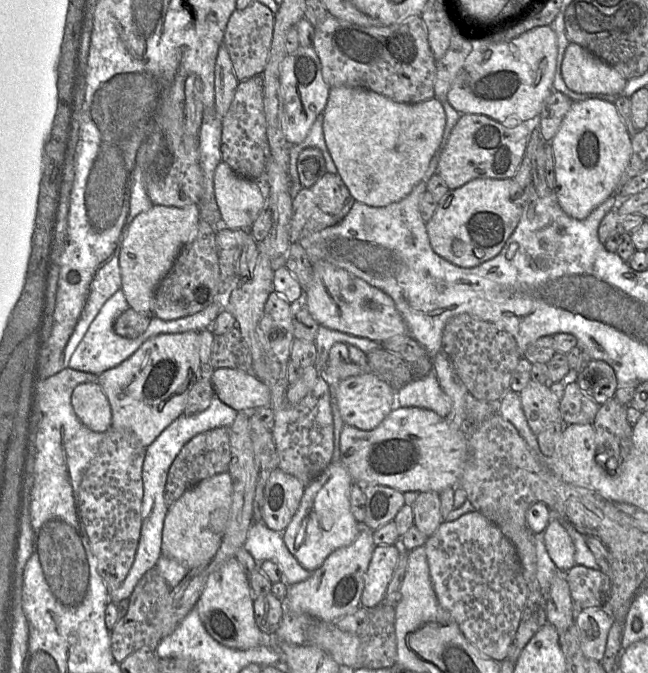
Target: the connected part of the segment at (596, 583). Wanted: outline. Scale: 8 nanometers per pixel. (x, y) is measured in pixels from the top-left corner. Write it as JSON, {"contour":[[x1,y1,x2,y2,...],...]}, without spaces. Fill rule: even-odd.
{"contour":[[576,564,564,576,576,614,587,608,603,608,609,614,611,581,605,573]]}

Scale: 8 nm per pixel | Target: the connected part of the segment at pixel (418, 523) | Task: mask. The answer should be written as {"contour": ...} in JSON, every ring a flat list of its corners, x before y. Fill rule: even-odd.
{"contour":[[436,492,418,493,411,507,414,526,427,537,432,536,444,521,440,511,440,497]]}

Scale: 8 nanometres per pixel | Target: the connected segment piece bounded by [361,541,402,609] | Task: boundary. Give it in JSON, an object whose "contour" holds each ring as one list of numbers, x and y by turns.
{"contour":[[399,541,394,545,377,545,374,548,365,574,361,607,372,609,382,603,401,550]]}

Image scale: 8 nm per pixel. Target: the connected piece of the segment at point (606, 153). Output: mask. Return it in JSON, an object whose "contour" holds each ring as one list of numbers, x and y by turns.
{"contour":[[588,97,574,101,551,141,551,147,558,203,569,217,584,220,610,196,618,193,619,180,632,154,632,138,614,103]]}

